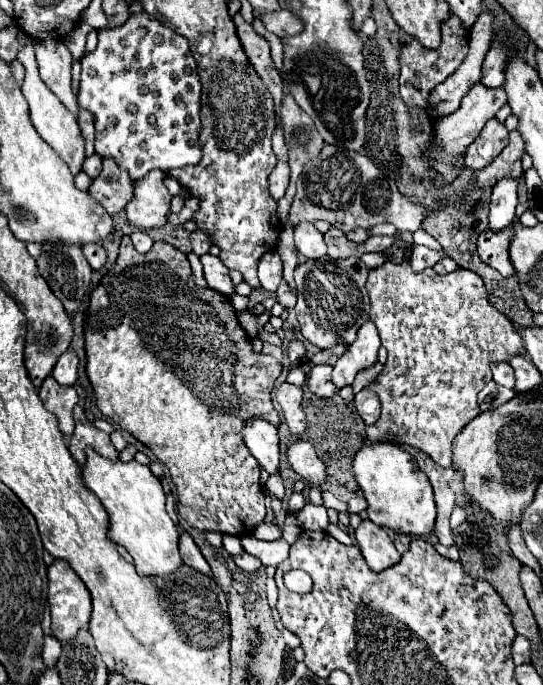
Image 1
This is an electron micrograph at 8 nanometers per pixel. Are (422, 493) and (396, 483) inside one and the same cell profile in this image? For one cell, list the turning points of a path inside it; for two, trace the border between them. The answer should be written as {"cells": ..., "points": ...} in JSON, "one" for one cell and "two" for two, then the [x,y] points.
{"cells":"one","points":[[409,490]]}

